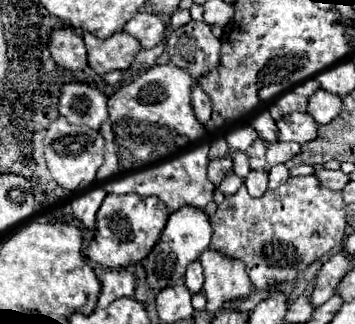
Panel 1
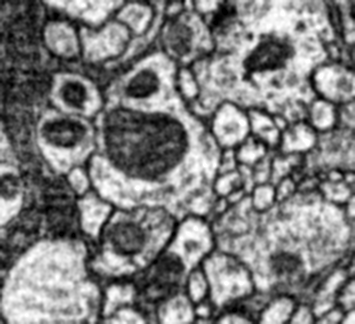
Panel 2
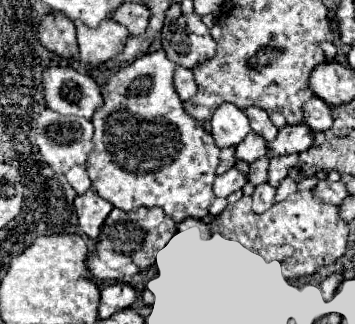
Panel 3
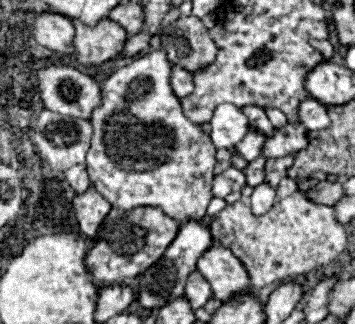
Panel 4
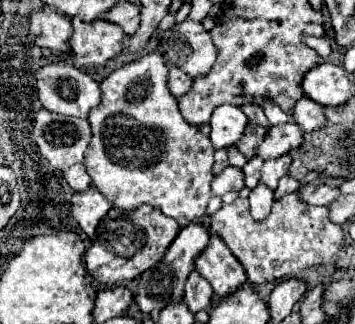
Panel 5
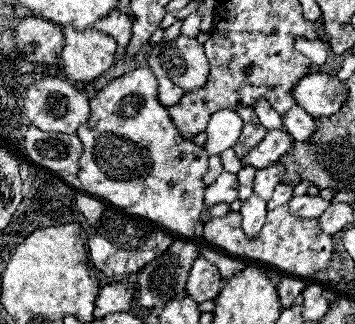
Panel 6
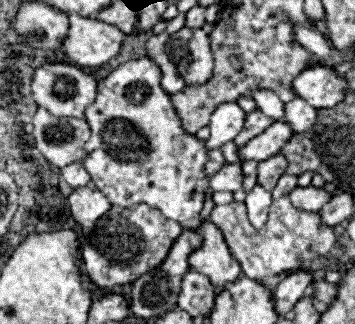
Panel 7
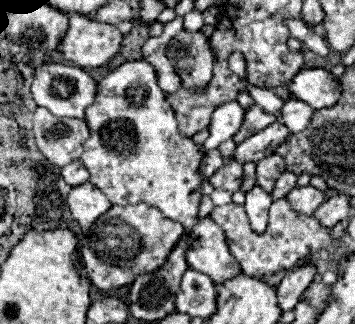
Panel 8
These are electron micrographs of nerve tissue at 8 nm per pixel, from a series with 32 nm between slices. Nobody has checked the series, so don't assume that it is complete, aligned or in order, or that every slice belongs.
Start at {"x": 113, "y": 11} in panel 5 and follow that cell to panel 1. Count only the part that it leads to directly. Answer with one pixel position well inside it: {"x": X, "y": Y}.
{"x": 148, "y": 29}

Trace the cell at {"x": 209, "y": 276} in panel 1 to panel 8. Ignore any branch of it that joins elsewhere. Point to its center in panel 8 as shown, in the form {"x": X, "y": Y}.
{"x": 210, "y": 253}

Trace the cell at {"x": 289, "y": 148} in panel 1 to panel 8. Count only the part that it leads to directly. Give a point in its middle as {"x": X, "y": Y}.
{"x": 268, "y": 170}

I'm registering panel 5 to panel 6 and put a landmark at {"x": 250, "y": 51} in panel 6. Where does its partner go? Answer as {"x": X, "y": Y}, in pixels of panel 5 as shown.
{"x": 255, "y": 41}

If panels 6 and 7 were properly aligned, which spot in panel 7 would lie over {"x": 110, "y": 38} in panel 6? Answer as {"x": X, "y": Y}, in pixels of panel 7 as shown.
{"x": 116, "y": 27}

